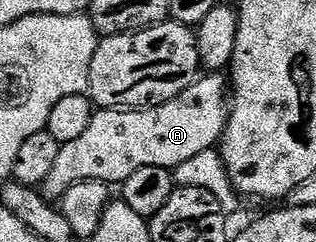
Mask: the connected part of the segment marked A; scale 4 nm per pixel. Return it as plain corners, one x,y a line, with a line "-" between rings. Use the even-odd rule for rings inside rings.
220,74
201,75
189,88
182,90
182,94
153,108
97,111
82,138
60,145
58,159
42,185
43,195
56,202
78,182
97,180
109,186
120,186
130,174
146,166
174,170
182,162
190,162
194,154
202,154
219,145
228,124
229,111
230,84

